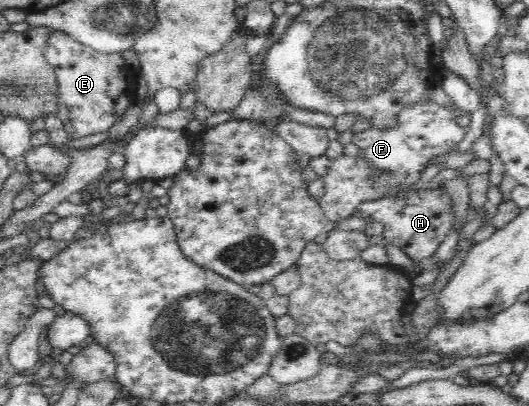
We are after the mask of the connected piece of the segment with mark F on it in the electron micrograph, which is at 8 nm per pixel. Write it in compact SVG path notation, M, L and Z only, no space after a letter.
M434 101L405 107L398 115L397 127L391 127L391 129L375 129L374 127L370 127L356 133L352 137L352 143L361 148L361 155L357 158L348 157L343 154L335 160L330 160L327 155L305 160L303 166L308 165L324 181L324 194L318 202L321 209L325 212L326 218L337 225L351 215L363 215L357 211L361 202L385 198L387 197L387 193L388 195L395 195L402 187L409 187L415 181L421 179L421 173L424 173L427 165L429 165L429 161L433 157L452 152L453 146L459 143L466 134L465 128L461 128L455 119L461 114L471 115L471 113L461 113L455 104L453 105L454 110L447 110L447 108L439 106Z

